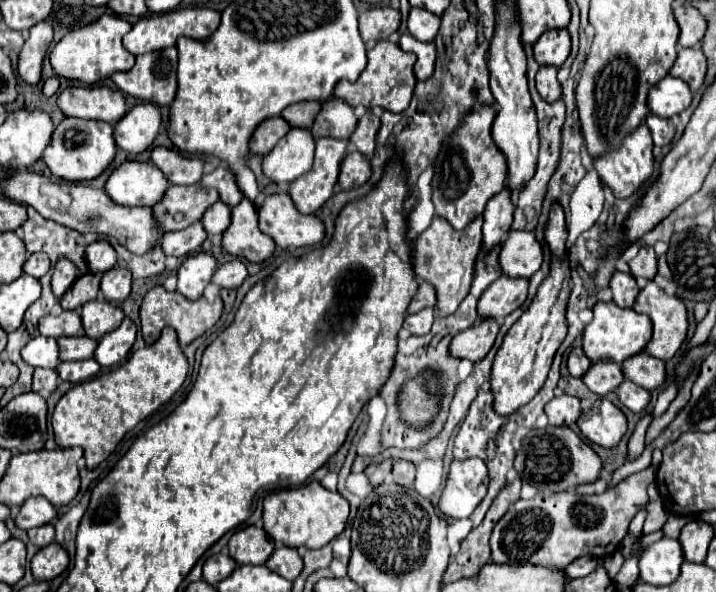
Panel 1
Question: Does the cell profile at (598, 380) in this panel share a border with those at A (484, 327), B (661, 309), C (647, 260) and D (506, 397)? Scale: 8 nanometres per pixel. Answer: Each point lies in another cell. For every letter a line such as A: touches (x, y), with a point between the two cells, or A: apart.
A: apart
B: apart
C: apart
D: apart

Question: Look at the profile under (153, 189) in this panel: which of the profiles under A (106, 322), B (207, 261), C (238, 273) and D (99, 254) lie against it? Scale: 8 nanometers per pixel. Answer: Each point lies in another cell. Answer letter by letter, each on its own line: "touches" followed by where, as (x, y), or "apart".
A: apart
B: apart
C: apart
D: apart

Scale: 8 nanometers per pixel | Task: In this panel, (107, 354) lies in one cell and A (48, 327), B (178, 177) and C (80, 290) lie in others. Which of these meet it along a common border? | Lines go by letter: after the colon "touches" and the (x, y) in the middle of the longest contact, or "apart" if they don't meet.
A: apart
B: apart
C: apart

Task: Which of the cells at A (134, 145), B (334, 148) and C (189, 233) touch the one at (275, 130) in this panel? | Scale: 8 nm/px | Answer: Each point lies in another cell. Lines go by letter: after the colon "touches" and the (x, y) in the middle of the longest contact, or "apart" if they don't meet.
A: apart
B: apart
C: apart

